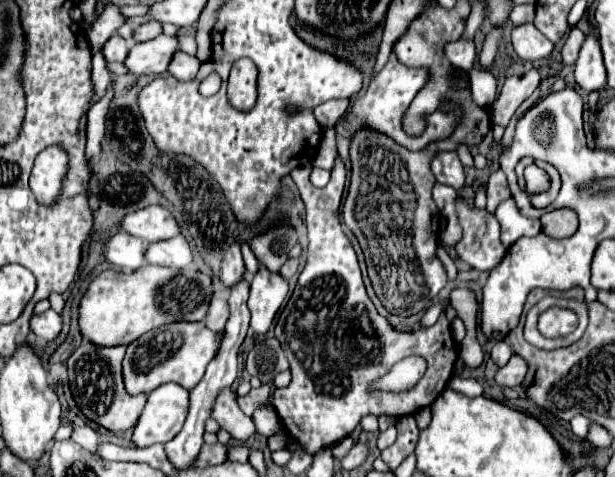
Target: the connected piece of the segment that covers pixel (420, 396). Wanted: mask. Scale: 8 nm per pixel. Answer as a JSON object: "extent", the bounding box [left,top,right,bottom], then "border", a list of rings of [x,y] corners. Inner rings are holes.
{"extent":[273,158,457,456],"border":[[[341,158],[337,160],[335,168],[331,170],[331,182],[325,188],[315,188],[311,182],[295,182],[301,198],[307,208],[307,230],[309,230],[309,246],[307,246],[307,264],[303,272],[299,274],[297,286],[293,290],[293,296],[289,298],[287,306],[283,308],[277,326],[275,326],[275,336],[281,342],[287,360],[291,364],[291,374],[293,380],[287,388],[277,388],[273,394],[273,406],[285,426],[285,434],[301,444],[301,448],[315,456],[321,448],[327,448],[341,438],[349,436],[357,424],[361,422],[363,416],[373,414],[373,416],[409,416],[415,414],[417,410],[431,406],[433,400],[443,392],[447,382],[453,376],[453,366],[457,362],[457,342],[451,334],[451,324],[441,314],[441,318],[429,326],[429,328],[419,328],[415,332],[399,332],[395,330],[373,306],[371,298],[365,292],[363,280],[361,280],[361,270],[357,262],[357,254],[341,230],[339,222],[339,204],[343,196],[343,186],[345,186],[345,166]],[[399,354],[415,354],[427,358],[427,372],[419,380],[419,384],[405,392],[405,394],[369,394],[367,386],[389,372],[389,368],[399,362]]]}

